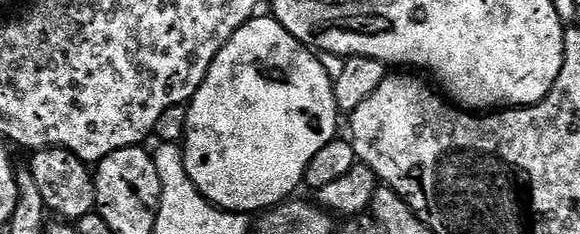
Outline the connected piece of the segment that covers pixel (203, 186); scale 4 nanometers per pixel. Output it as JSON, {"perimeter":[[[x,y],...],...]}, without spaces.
{"perimeter":[[[254,16],[246,24],[242,24],[242,28],[238,28],[238,32],[234,32],[234,36],[230,36],[227,44],[220,49],[218,56],[214,56],[214,64],[210,64],[198,92],[192,101],[187,103],[188,119],[186,120],[186,132],[182,143],[186,172],[190,176],[194,188],[198,188],[198,192],[202,192],[206,201],[220,207],[221,210],[231,210],[238,214],[247,215],[251,215],[252,210],[263,212],[277,206],[282,201],[291,199],[295,195],[292,193],[298,188],[301,189],[304,173],[310,164],[310,160],[314,160],[314,155],[322,148],[326,148],[326,144],[330,144],[337,137],[336,117],[338,117],[338,111],[334,100],[334,88],[332,87],[333,75],[331,73],[328,75],[327,68],[316,59],[319,57],[303,42],[299,42],[297,38],[290,36],[290,32],[286,32],[286,28],[282,28],[282,24],[276,21],[275,17],[260,17]]]}

